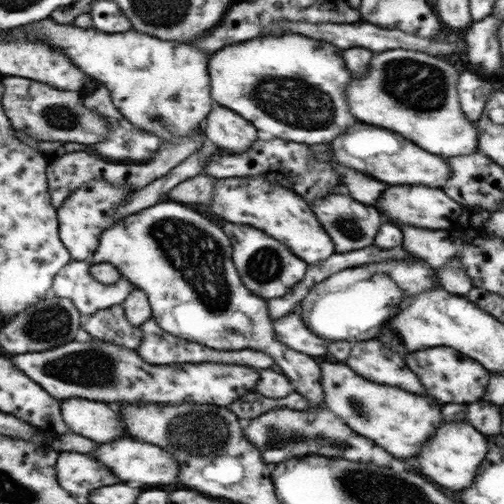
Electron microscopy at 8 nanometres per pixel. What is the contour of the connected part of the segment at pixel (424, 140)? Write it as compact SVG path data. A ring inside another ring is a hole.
M394 49L376 52L370 58L370 72L366 74L366 78L350 78L350 84L346 86L346 101L349 102L350 113L356 114L358 122L387 128L411 140L420 148L443 158L468 156L480 151L478 128L474 122L466 119L466 115L460 109L456 89L458 78L460 72L456 70L456 66L422 51Z

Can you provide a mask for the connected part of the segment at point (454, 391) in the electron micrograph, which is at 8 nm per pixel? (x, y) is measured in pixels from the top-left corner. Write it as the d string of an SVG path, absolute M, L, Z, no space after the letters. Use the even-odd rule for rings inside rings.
M437 346L429 349L410 352L404 358L408 368L418 376L418 380L424 384L426 392L434 396L441 404L458 403L469 405L480 401L486 392L491 372L484 366L476 363L476 360L458 352L452 347Z

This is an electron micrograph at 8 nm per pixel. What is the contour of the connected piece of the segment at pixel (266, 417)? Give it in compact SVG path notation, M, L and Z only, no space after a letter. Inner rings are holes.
M324 405L309 406L307 409L300 410L284 407L264 411L243 423L243 427L246 438L258 446L264 462L269 463L270 466L278 465L296 456L306 456L306 454L346 458L352 462L372 464L380 468L392 468L392 462L396 460L384 448L376 446L370 438L358 436L356 432L352 432L349 425L346 426L334 412L328 410L328 407L324 408Z

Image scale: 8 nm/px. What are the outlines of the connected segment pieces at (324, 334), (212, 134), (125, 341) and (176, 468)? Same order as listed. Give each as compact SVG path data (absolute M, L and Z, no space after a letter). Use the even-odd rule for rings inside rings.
M390 262L380 264L364 264L358 268L348 268L336 272L328 280L315 284L310 293L300 302L300 313L306 326L320 338L328 340L370 340L374 338L384 324L394 318L400 302L406 297L406 292L386 274Z
M220 105L209 113L204 130L210 142L220 146L225 154L242 154L258 139L258 132L249 119Z
M122 304L110 306L84 317L82 327L94 339L116 343L134 351L140 348L145 338L145 332L141 327L130 324L124 315Z
M116 440L110 444L100 444L98 452L96 452L96 460L104 462L106 466L110 466L110 470L122 478L124 482L134 480L134 482L142 482L142 484L174 484L180 476L180 468L182 464L178 460L174 460L170 456L170 452L162 450L160 446L148 444L148 442L136 442L136 440Z

